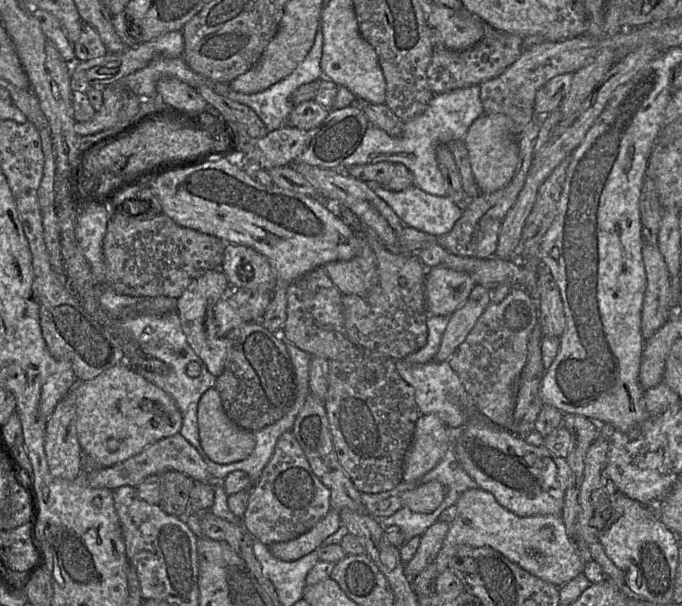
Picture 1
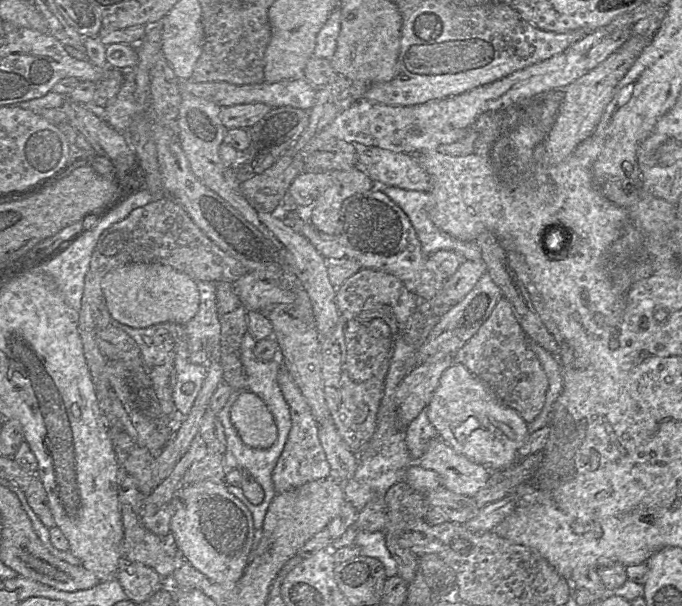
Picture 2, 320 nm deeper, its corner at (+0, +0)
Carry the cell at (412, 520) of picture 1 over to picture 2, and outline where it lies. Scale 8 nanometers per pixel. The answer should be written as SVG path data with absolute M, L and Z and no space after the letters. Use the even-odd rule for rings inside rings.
M359 531L354 543L361 547L361 555L377 558L384 565L387 578L398 576L397 563L386 546L386 534L382 531Z

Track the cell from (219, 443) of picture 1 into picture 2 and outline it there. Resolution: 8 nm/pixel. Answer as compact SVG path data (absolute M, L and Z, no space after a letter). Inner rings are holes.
M250 390L243 391L230 410L230 419L240 438L249 447L265 449L278 437L278 429L265 402Z

